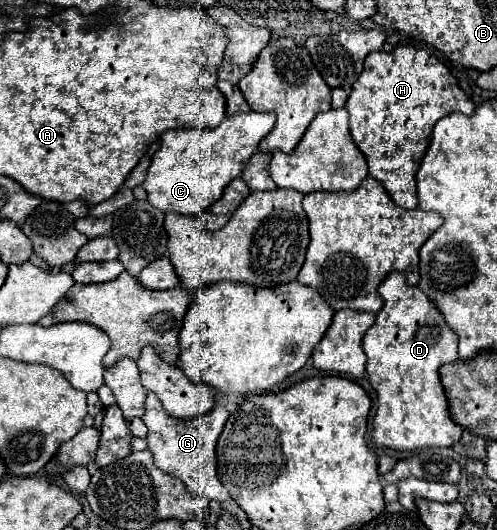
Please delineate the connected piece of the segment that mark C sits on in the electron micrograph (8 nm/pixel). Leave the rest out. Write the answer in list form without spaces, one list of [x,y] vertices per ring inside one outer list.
[[[243,112],[225,118],[213,130],[167,130],[161,136],[161,146],[151,158],[143,188],[147,202],[161,212],[175,212],[181,216],[203,214],[215,204],[225,186],[237,178],[249,158],[257,152],[259,142],[273,130],[275,118],[271,114]]]

